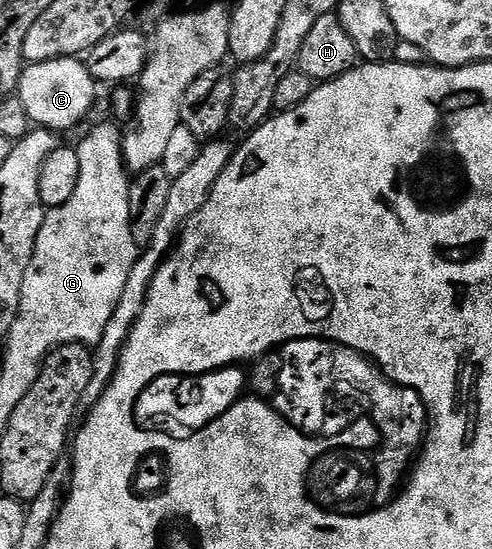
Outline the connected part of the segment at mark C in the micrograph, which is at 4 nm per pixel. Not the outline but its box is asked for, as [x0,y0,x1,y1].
[18,58,98,133]

